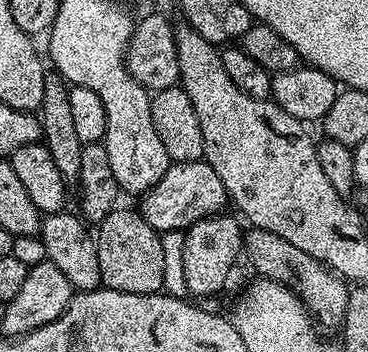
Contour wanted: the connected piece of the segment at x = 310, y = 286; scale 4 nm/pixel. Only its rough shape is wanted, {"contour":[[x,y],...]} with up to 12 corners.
{"contour":[[260,227],[242,254],[286,283],[320,328],[342,324],[349,287],[327,264]]}

